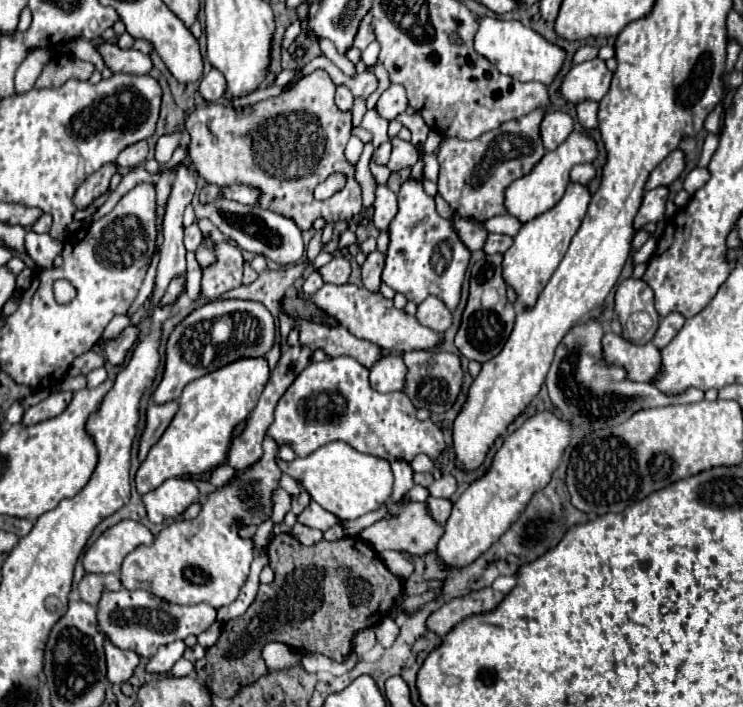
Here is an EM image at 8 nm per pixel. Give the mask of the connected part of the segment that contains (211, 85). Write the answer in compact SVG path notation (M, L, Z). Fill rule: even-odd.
M212 68L210 74L206 74L200 82L200 94L204 100L216 102L220 96L224 96L224 92L226 92L226 78L222 76L222 72Z

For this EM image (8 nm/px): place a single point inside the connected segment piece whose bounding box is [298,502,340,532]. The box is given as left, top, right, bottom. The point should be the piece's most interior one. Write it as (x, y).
(314, 516)

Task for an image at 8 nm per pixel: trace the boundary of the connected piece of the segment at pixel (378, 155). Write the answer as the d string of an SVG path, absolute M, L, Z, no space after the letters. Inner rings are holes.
M390 141L381 144L374 151L375 161L379 165L387 165L388 159L390 158L392 145Z

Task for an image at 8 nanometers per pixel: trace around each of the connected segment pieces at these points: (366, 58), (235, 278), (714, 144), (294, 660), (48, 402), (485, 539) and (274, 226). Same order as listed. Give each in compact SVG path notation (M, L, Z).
M372 42L372 44L362 52L362 62L364 62L366 66L376 66L376 64L378 64L378 52L380 52L378 42Z
M216 242L214 244L214 256L218 256L218 260L214 264L210 264L210 268L202 270L202 288L200 288L200 296L214 300L220 298L224 292L236 288L242 284L242 254L240 248L230 246L226 242Z
M709 133L703 144L701 157L697 164L698 167L707 168L714 152L718 147L718 144L719 144L719 137Z
M280 642L266 644L266 648L262 648L262 658L266 660L268 668L278 668L278 670L300 664L300 654L290 652L290 648Z
M54 392L50 394L46 400L30 406L26 412L24 412L24 418L22 418L22 424L24 426L34 426L38 422L44 422L48 418L54 418L58 416L60 412L66 410L66 406L70 404L72 400L72 392Z
M538 412L504 440L490 470L484 478L468 486L444 524L444 534L436 544L436 556L446 570L472 564L502 536L502 532L506 532L506 528L510 528L530 502L532 494L550 482L550 476L558 468L562 452L570 440L570 430L572 428L566 420L558 420L550 412Z
M218 196L212 202L194 206L194 214L196 214L196 222L202 218L208 218L222 234L234 238L242 250L248 250L252 254L262 254L282 266L296 264L304 256L304 242L302 242L300 228L294 224L294 220L282 214L264 210L260 206L244 206L224 196Z

